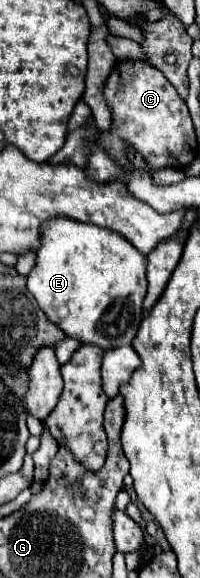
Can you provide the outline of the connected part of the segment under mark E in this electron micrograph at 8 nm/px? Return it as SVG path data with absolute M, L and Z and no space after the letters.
M53 218L43 224L37 264L27 278L27 290L35 296L47 318L67 336L95 344L103 350L131 344L141 324L147 258L123 236L95 224L79 224L69 218Z

